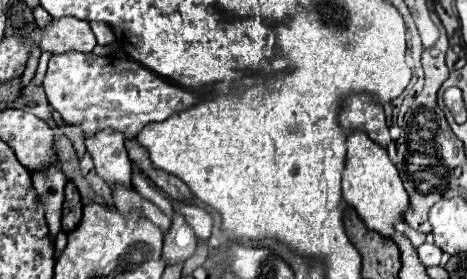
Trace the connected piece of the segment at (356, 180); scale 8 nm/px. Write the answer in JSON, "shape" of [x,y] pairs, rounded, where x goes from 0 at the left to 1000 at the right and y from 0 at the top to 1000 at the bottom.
{"shape":[[[758,466],[745,480],[741,530],[745,530],[741,602],[732,616],[732,703],[737,703],[737,717],[749,738],[758,738],[758,753],[767,760],[767,774],[779,789],[779,803],[792,824],[805,824],[818,846],[839,846],[848,774],[861,774],[865,746],[874,746],[874,695],[857,652],[848,595],[831,566],[827,530],[809,523],[775,466]]]}

